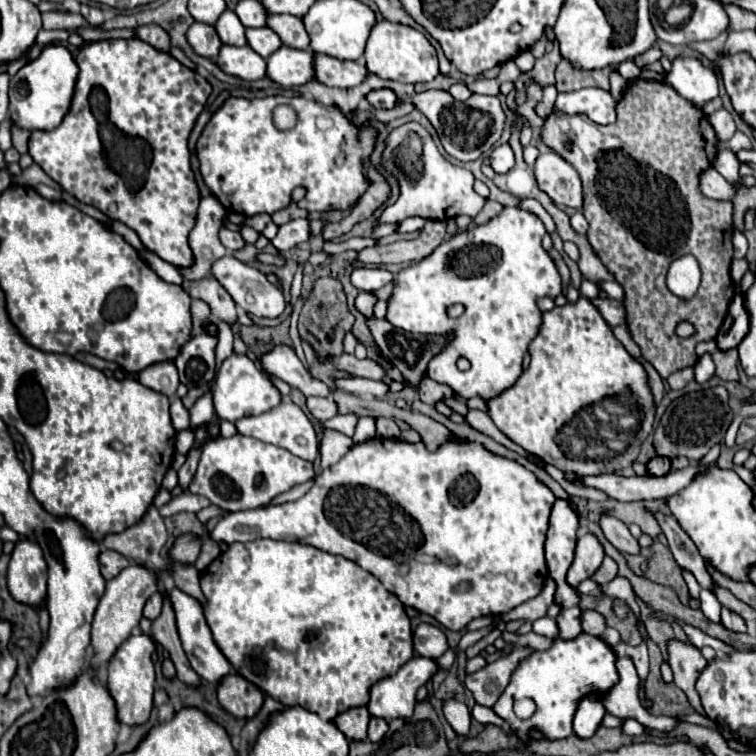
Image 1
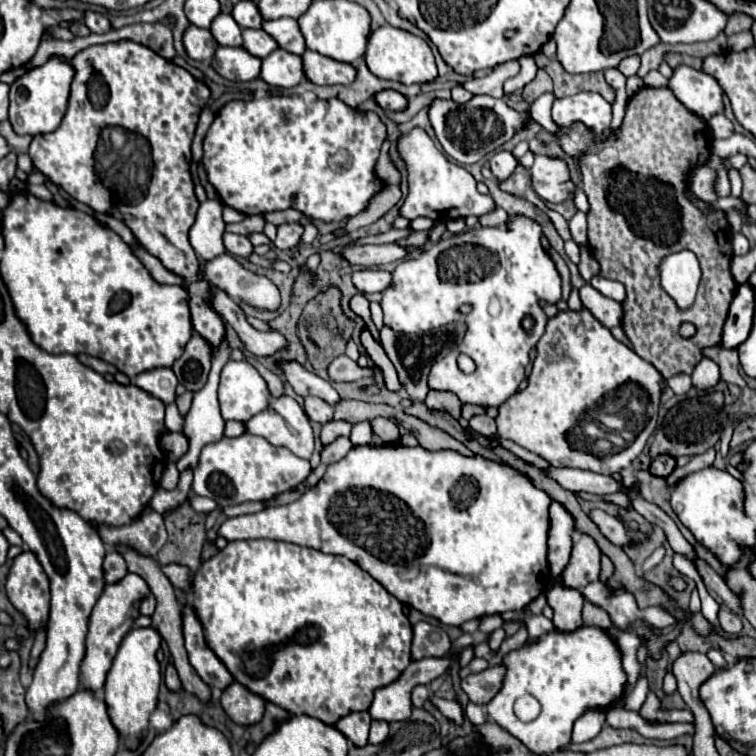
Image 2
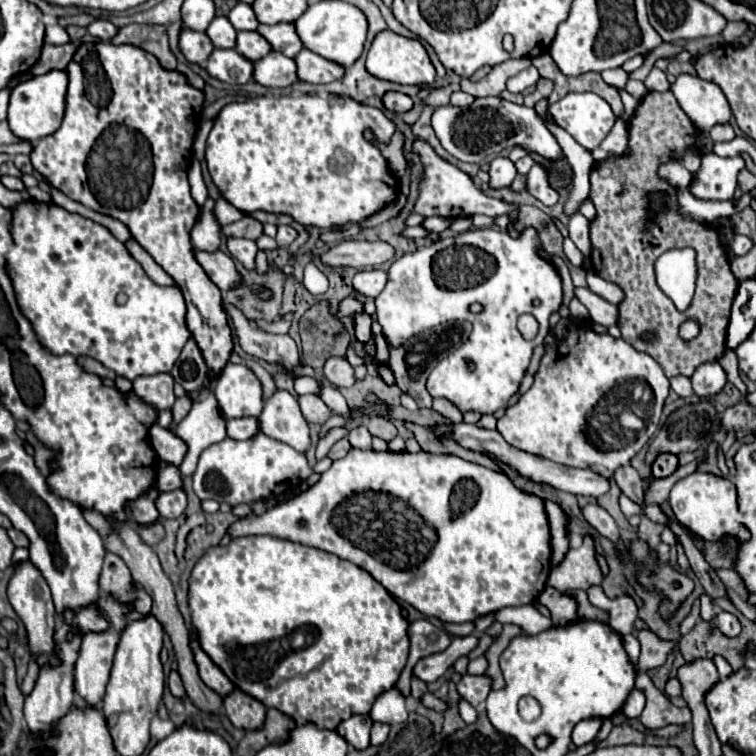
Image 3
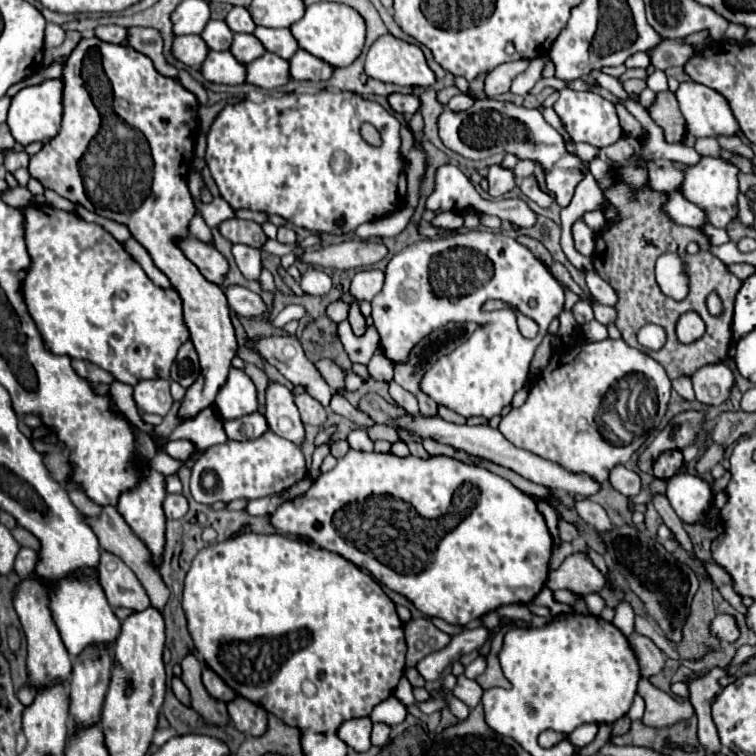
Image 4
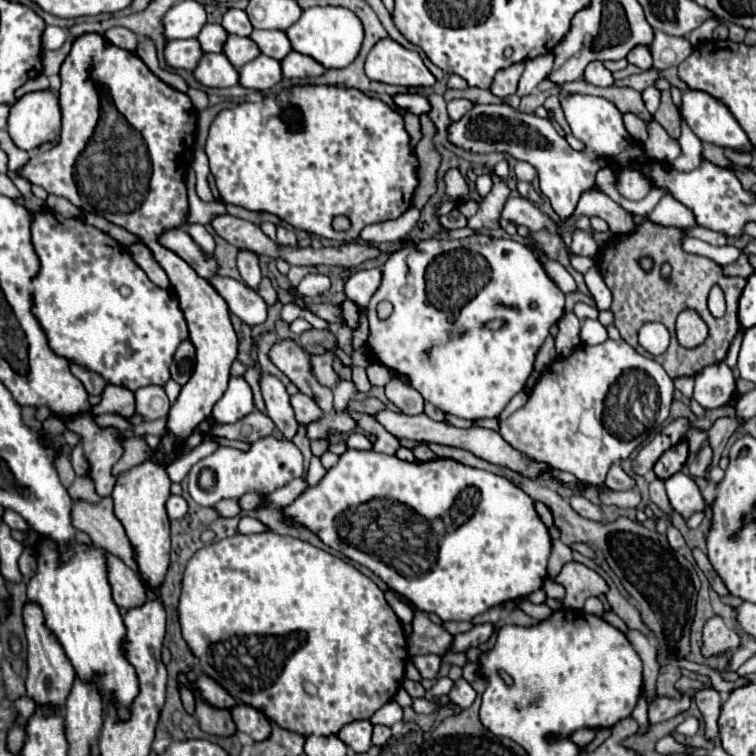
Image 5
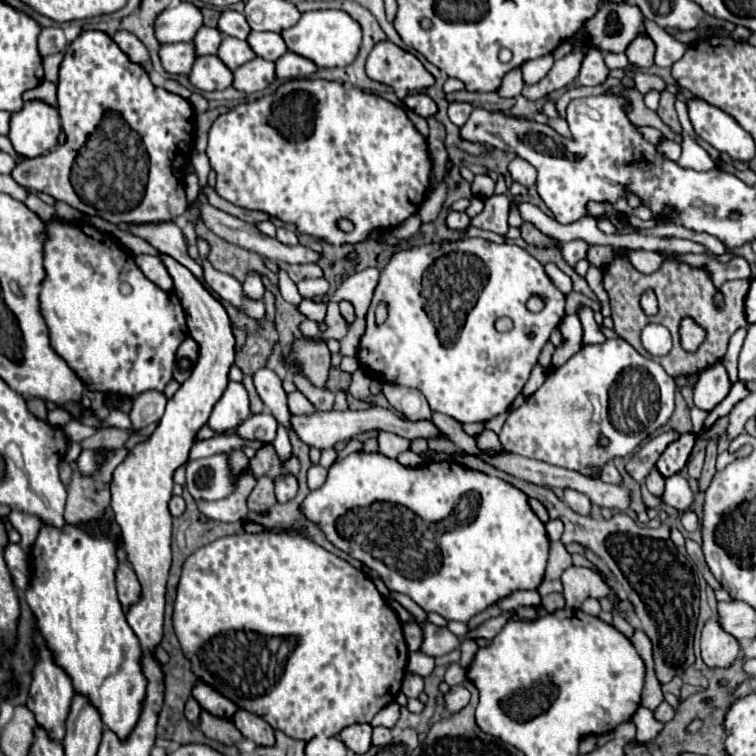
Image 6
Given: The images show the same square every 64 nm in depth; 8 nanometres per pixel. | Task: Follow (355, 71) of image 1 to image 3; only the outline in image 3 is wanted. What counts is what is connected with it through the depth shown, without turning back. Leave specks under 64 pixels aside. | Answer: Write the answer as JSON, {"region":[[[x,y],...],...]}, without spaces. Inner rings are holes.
{"region":[[[300,50],[294,58],[296,62],[296,76],[298,80],[312,82],[312,84],[326,84],[342,78],[342,66],[336,62],[330,62],[310,50]]]}

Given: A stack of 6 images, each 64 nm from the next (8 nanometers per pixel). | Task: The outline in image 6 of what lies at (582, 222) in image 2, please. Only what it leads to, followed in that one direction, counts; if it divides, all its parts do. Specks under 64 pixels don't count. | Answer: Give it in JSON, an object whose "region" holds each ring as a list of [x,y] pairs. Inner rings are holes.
{"region":[[[568,242],[568,244],[562,244],[562,258],[574,268],[578,260],[586,258],[586,250],[588,250],[586,242]]]}

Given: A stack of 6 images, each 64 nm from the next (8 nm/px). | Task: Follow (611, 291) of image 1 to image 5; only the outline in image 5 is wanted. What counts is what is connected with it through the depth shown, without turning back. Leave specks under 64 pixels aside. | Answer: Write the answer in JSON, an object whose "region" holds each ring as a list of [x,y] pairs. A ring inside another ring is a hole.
{"region":[[[592,266],[592,268],[584,274],[584,280],[586,280],[586,286],[588,286],[590,294],[592,294],[594,300],[596,300],[598,310],[608,310],[610,304],[612,304],[612,294],[610,294],[608,286],[604,284],[604,280],[602,280],[598,268]]]}

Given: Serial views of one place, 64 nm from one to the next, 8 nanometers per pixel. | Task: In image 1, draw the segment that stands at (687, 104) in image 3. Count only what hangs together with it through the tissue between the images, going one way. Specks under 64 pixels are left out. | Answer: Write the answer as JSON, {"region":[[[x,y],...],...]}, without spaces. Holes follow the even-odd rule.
{"region":[[[676,58],[666,76],[666,84],[700,110],[718,96],[716,74],[702,66],[696,58]]]}

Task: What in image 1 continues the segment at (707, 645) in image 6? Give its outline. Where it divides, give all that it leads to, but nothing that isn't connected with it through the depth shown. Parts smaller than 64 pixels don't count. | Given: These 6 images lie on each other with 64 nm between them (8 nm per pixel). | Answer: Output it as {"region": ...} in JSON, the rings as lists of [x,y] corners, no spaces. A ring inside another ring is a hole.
{"region":[[[726,606],[722,608],[722,620],[720,622],[724,628],[728,628],[732,632],[746,632],[746,622],[738,614],[730,612]]]}

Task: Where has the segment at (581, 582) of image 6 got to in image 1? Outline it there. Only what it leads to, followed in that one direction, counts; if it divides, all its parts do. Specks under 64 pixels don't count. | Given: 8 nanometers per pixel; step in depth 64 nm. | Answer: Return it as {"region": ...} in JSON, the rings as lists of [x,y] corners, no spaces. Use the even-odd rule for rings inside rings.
{"region":[[[584,534],[576,542],[576,552],[574,552],[574,562],[568,570],[566,582],[570,586],[578,586],[582,580],[590,578],[602,564],[604,550],[594,534]]]}

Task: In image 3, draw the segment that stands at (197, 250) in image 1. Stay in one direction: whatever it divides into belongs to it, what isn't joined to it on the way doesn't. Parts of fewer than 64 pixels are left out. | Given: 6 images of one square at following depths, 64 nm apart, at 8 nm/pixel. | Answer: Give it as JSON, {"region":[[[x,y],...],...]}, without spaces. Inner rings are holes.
{"region":[[[208,198],[202,208],[202,218],[192,228],[192,246],[198,250],[218,250],[220,246],[220,226],[212,214],[214,200]]]}

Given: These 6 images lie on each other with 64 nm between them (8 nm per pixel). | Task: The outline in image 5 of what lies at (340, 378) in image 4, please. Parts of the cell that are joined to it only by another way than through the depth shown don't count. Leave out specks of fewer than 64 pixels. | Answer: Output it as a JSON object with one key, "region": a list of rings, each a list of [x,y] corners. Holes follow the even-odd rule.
{"region":[[[328,350],[324,354],[310,354],[310,364],[312,364],[312,374],[316,376],[316,380],[322,386],[334,388],[338,384],[338,376],[332,370],[332,362],[334,362],[334,354]]]}

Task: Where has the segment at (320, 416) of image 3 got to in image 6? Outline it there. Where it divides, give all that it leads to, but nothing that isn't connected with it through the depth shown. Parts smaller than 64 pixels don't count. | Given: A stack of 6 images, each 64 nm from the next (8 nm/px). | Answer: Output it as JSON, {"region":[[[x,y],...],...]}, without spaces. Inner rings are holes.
{"region":[[[302,392],[288,394],[288,408],[292,414],[312,414],[314,406],[310,406],[310,400]]]}

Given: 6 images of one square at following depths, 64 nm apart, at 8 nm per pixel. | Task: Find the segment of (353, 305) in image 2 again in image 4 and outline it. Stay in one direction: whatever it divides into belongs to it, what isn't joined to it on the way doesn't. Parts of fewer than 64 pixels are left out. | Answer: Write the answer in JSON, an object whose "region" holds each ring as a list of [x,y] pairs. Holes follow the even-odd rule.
{"region":[[[336,300],[336,302],[328,304],[326,316],[328,316],[332,322],[336,322],[336,324],[342,322],[342,320],[346,320],[346,318],[348,318],[348,304],[342,302],[342,300]]]}

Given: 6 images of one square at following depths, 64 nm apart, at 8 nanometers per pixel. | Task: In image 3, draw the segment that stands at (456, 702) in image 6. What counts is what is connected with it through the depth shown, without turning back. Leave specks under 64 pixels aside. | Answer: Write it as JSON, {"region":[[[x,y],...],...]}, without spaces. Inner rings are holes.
{"region":[[[464,674],[462,680],[456,684],[458,694],[468,700],[474,708],[486,700],[486,694],[492,690],[490,688],[490,678],[488,676],[470,676]]]}

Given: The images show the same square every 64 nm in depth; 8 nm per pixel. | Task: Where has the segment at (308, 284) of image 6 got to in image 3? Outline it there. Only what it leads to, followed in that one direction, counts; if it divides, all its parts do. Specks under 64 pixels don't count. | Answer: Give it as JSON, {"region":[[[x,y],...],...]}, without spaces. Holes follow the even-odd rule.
{"region":[[[310,262],[304,270],[304,280],[302,280],[304,288],[310,292],[310,294],[324,294],[328,290],[328,278]]]}

